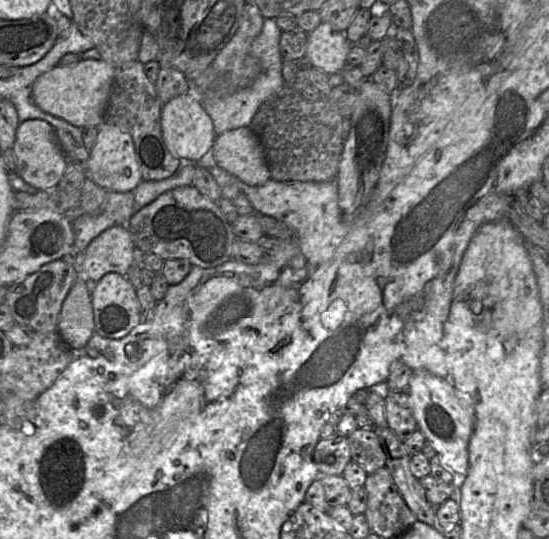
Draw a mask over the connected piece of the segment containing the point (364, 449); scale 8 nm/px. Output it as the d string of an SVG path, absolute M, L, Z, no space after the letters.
M358 428L348 436L351 460L369 475L385 467L386 456L374 430Z

